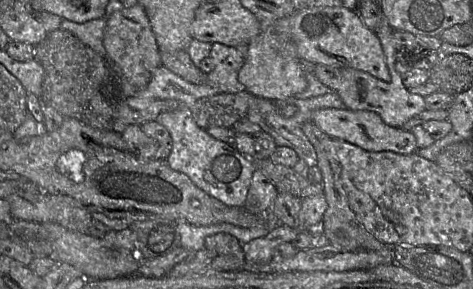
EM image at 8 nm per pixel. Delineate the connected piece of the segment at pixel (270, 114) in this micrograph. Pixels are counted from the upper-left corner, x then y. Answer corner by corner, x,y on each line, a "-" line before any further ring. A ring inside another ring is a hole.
329,92
325,95
309,98
309,99
291,99
286,101
273,101
257,96
252,96
248,107
247,118
250,122
258,125
262,132
270,135
278,147
289,147
293,149
299,159
304,160
308,167
317,165
316,151
305,136
302,130
302,125
307,121
312,121
312,113
315,110
323,108
345,109
345,105
336,92
-
277,103
292,103
296,106
297,112
292,117
283,117
279,111

